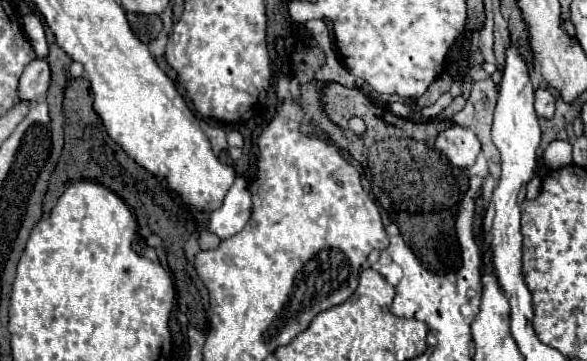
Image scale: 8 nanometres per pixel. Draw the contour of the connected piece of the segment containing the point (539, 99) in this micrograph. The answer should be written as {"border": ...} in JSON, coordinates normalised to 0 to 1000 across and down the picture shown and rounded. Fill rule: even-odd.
{"border":[[[917,247],[910,258],[910,302],[913,302],[913,319],[917,324],[940,330],[944,291],[947,291],[947,274],[944,274],[940,258],[934,258],[934,247]]]}

